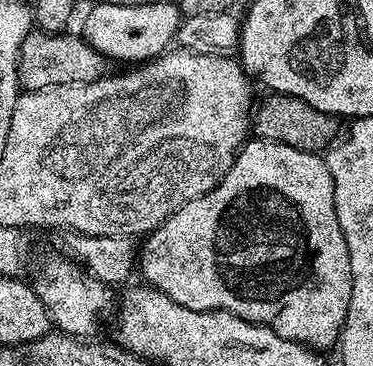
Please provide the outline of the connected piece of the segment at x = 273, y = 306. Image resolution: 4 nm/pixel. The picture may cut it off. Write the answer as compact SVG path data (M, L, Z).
M251 138L235 154L233 166L221 178L221 182L213 190L209 190L201 198L193 198L193 202L185 202L170 216L165 223L155 228L142 241L141 251L137 256L137 268L150 287L161 294L173 298L173 302L181 302L181 306L189 306L189 310L198 312L232 312L242 320L254 324L264 324L271 328L281 338L296 340L299 344L306 344L309 348L324 350L334 349L339 342L339 333L342 329L351 297L351 267L349 266L349 246L345 246L345 234L341 234L341 226L337 222L337 210L333 198L333 174L329 174L326 159L318 152L293 150L293 146L285 146L277 142Z

